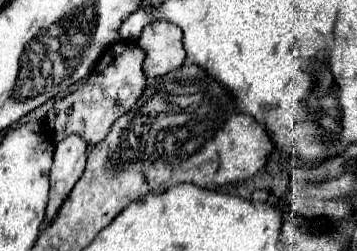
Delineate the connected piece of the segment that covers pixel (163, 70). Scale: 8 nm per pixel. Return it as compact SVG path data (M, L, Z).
M157 20L143 28L137 44L147 52L145 74L149 74L149 78L165 76L183 64L185 50L181 38L181 28L171 22Z

